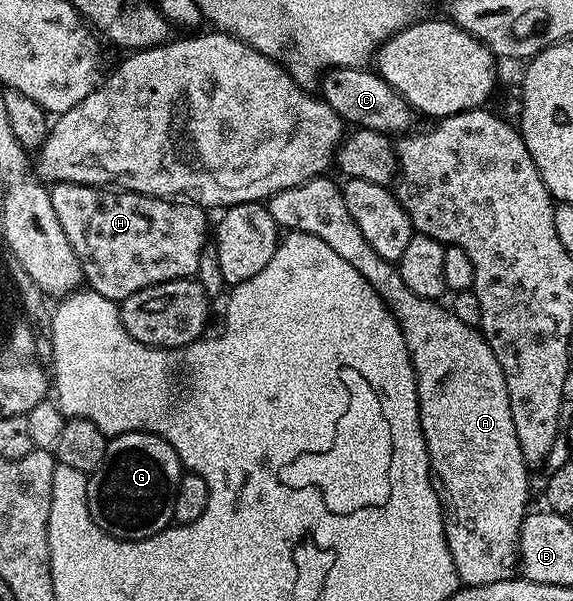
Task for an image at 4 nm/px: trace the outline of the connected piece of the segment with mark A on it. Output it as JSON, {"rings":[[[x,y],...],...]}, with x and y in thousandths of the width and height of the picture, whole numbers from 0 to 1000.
{"rings":[[[576,293],[541,296],[529,309],[511,309],[501,316],[492,316],[471,328],[468,341],[475,366],[483,369],[487,378],[497,379],[501,384],[529,383],[548,393],[558,393],[558,399],[565,399],[565,406],[572,406],[572,413],[579,413],[579,419],[586,419],[599,433],[607,433],[614,439],[614,446],[621,446],[621,453],[628,453],[628,459],[635,459],[635,466],[642,466],[642,473],[649,473],[653,484],[667,496],[667,504],[684,517],[688,529],[695,534],[695,541],[702,544],[702,557],[716,587],[716,604],[723,607],[723,627],[729,632],[729,697],[733,699],[736,724],[743,734],[743,750],[750,760],[750,787],[768,810],[768,834],[775,844],[775,867],[778,872],[778,897],[782,899],[782,912],[789,918],[789,932],[792,935],[827,935],[827,928],[838,925],[834,922],[834,895],[827,899],[827,889],[831,889],[827,885],[827,875],[834,875],[827,869],[827,865],[834,865],[834,855],[827,855],[827,849],[838,849],[838,852],[841,849],[852,849],[848,859],[845,855],[838,859],[841,865],[848,862],[848,889],[852,889],[848,892],[852,895],[852,908],[848,912],[855,912],[855,882],[873,882],[873,885],[880,882],[887,889],[887,892],[880,892],[883,902],[873,902],[873,905],[880,905],[883,915],[894,918],[894,912],[906,912],[904,900],[911,892],[911,869],[918,864],[921,854],[921,844],[918,844],[918,820],[925,815],[923,805],[918,804],[921,777],[916,765],[911,764],[908,732],[901,732],[901,705],[894,705],[894,679],[887,672],[887,639],[883,637],[883,627],[866,599],[866,592],[859,586],[859,579],[850,572],[848,564],[841,561],[839,554],[829,544],[810,539],[810,532],[798,529],[770,501],[742,496],[740,493],[726,493],[726,486],[719,486],[719,479],[712,479],[712,473],[705,473],[693,441],[670,433],[670,426],[663,426],[663,419],[656,419],[656,413],[649,413],[649,406],[642,406],[642,399],[635,399],[635,386],[628,386],[628,379],[621,379],[621,366],[614,366],[614,353],[607,353],[607,346],[600,339],[597,309],[592,304],[583,304],[576,298]]]}

